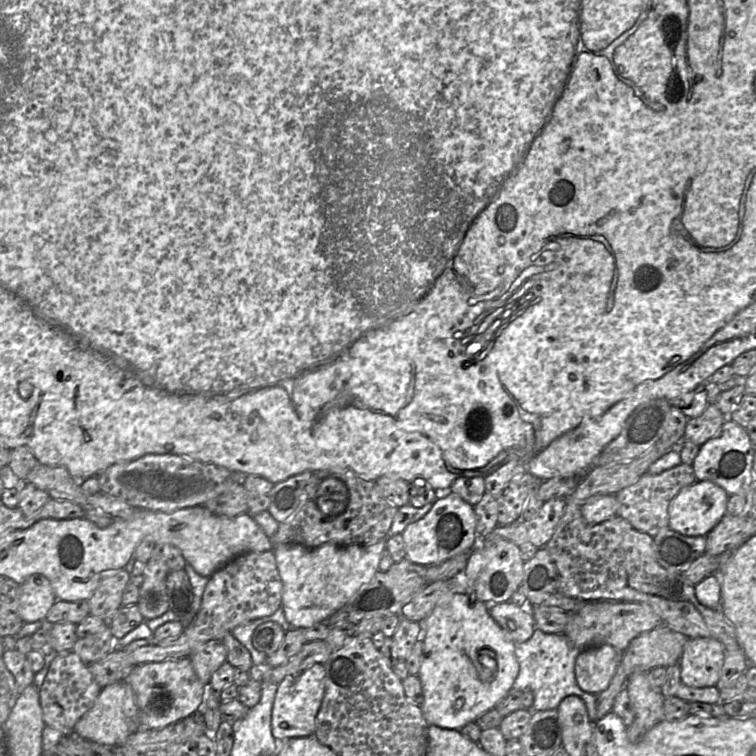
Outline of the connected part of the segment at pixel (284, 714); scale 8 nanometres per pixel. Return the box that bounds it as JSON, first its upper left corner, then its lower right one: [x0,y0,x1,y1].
[271,663,325,739]

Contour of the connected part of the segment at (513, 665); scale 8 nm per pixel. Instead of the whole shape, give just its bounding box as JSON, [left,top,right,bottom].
[417,592,519,730]

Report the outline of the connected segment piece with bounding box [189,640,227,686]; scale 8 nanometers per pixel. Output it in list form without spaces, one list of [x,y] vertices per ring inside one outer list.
[[[211,640],[189,656],[198,679],[208,686],[212,674],[227,660],[227,649],[221,641]]]

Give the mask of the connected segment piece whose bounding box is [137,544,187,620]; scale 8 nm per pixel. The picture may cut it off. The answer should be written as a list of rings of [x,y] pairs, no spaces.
[[[156,544],[146,563],[137,603],[144,620],[160,617],[169,610],[166,577],[170,572],[184,570],[186,563],[177,547]]]

